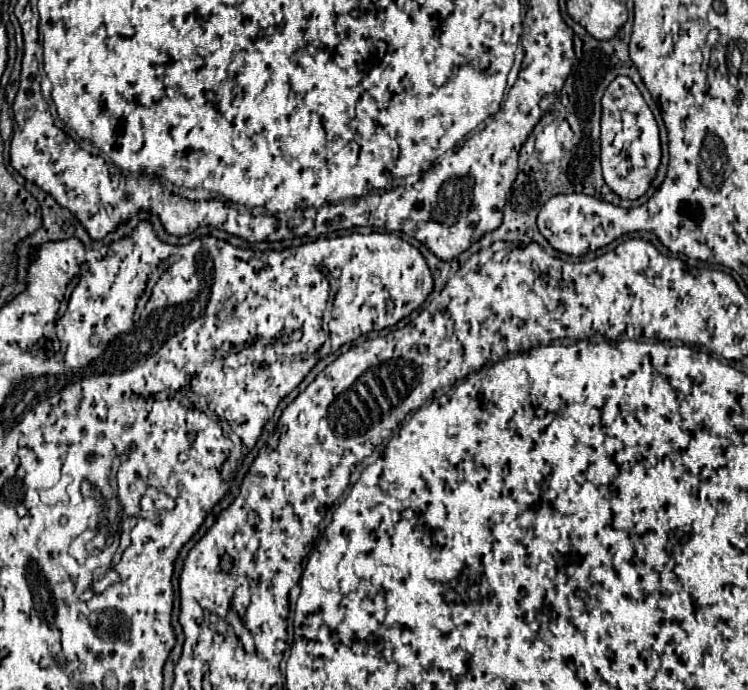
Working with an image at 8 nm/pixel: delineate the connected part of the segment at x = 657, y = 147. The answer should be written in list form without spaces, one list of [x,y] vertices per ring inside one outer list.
[[[617,76],[601,100],[601,166],[605,184],[625,200],[637,200],[645,194],[661,162],[661,144],[657,122],[637,86],[627,76]]]

